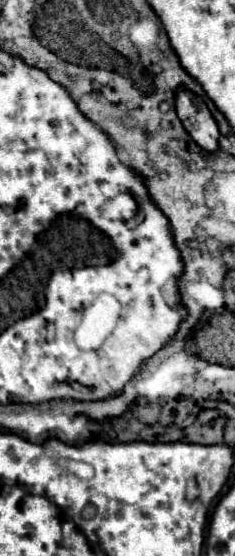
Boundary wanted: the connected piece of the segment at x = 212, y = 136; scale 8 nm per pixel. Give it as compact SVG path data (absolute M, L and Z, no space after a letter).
M189 90L177 92L177 116L183 122L187 134L205 150L215 152L219 148L217 124L201 98Z

